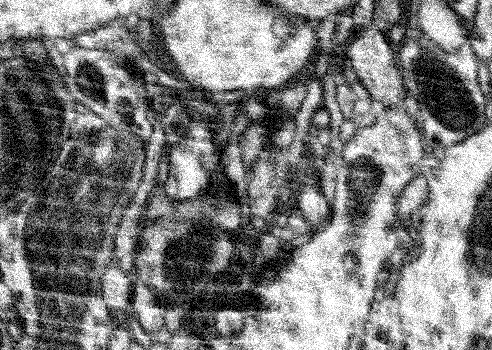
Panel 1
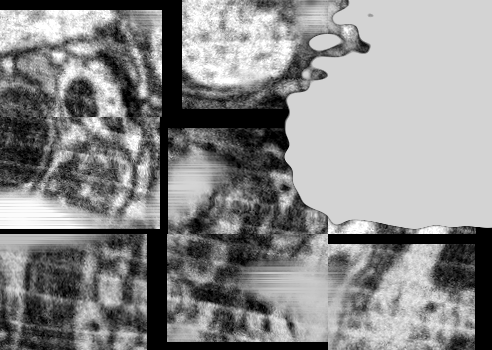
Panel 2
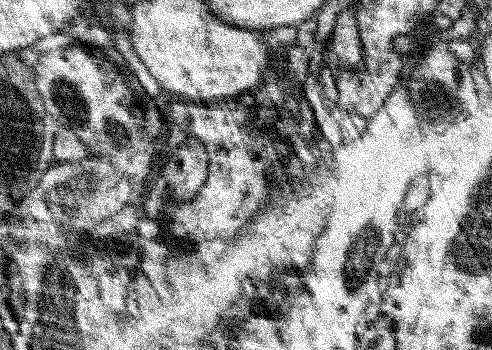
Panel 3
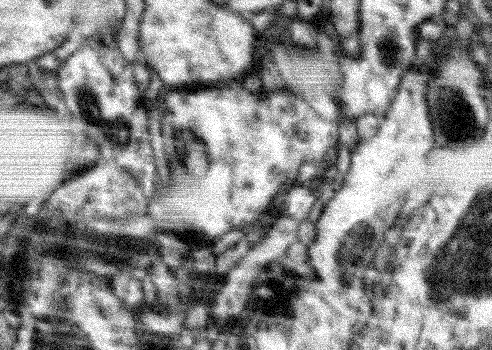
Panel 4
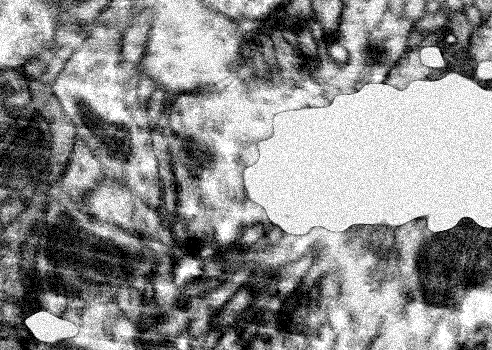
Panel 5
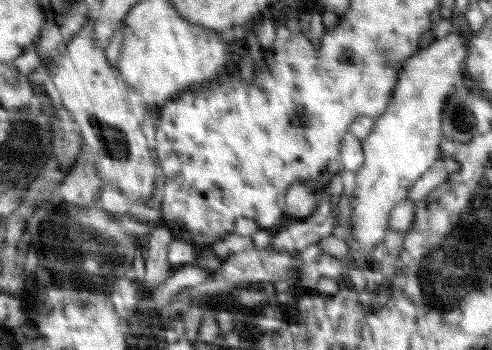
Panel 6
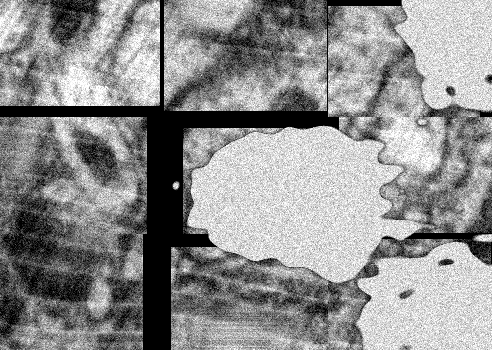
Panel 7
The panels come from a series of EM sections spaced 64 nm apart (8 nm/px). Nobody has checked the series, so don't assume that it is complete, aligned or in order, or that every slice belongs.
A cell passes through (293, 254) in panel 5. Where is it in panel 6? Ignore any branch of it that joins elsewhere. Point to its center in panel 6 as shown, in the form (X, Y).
(300, 235)

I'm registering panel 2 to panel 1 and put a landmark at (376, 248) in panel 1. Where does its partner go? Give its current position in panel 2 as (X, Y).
(351, 263)

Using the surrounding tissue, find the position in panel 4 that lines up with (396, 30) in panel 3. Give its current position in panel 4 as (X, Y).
(403, 15)

